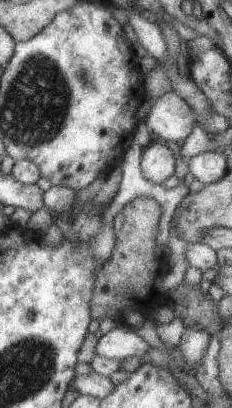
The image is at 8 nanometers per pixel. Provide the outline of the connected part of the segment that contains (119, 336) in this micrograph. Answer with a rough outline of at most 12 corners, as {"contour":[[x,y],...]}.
{"contour":[[124,324],[103,334],[96,355],[143,360],[149,346]]}

